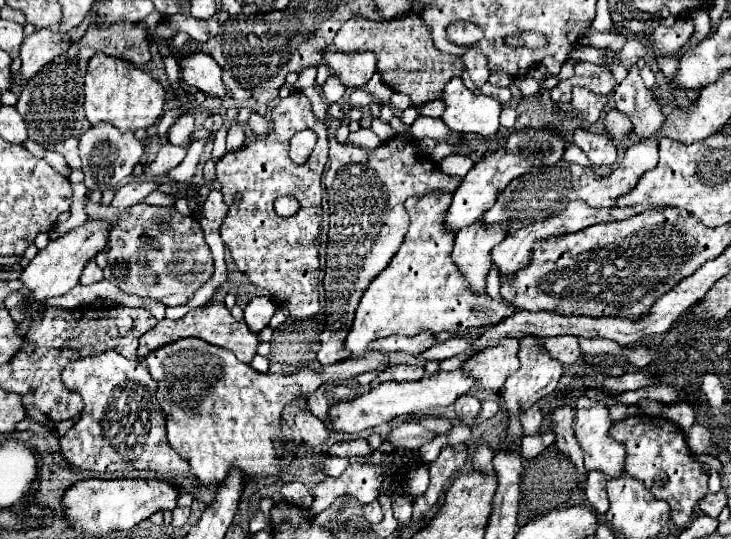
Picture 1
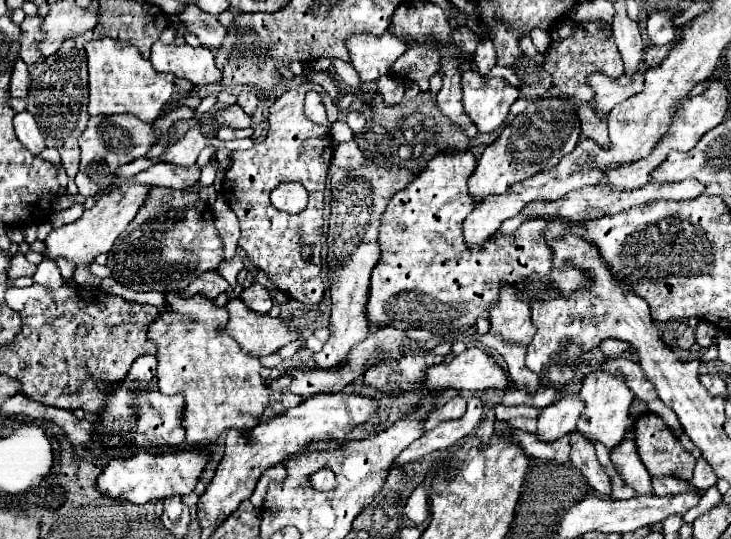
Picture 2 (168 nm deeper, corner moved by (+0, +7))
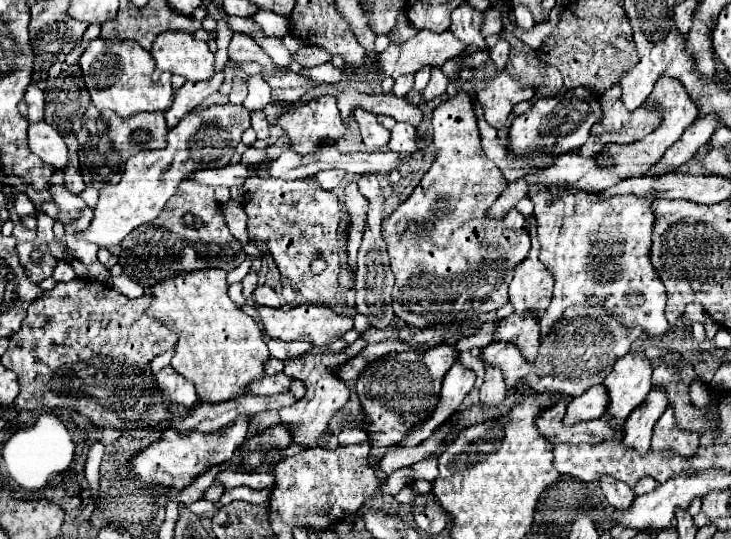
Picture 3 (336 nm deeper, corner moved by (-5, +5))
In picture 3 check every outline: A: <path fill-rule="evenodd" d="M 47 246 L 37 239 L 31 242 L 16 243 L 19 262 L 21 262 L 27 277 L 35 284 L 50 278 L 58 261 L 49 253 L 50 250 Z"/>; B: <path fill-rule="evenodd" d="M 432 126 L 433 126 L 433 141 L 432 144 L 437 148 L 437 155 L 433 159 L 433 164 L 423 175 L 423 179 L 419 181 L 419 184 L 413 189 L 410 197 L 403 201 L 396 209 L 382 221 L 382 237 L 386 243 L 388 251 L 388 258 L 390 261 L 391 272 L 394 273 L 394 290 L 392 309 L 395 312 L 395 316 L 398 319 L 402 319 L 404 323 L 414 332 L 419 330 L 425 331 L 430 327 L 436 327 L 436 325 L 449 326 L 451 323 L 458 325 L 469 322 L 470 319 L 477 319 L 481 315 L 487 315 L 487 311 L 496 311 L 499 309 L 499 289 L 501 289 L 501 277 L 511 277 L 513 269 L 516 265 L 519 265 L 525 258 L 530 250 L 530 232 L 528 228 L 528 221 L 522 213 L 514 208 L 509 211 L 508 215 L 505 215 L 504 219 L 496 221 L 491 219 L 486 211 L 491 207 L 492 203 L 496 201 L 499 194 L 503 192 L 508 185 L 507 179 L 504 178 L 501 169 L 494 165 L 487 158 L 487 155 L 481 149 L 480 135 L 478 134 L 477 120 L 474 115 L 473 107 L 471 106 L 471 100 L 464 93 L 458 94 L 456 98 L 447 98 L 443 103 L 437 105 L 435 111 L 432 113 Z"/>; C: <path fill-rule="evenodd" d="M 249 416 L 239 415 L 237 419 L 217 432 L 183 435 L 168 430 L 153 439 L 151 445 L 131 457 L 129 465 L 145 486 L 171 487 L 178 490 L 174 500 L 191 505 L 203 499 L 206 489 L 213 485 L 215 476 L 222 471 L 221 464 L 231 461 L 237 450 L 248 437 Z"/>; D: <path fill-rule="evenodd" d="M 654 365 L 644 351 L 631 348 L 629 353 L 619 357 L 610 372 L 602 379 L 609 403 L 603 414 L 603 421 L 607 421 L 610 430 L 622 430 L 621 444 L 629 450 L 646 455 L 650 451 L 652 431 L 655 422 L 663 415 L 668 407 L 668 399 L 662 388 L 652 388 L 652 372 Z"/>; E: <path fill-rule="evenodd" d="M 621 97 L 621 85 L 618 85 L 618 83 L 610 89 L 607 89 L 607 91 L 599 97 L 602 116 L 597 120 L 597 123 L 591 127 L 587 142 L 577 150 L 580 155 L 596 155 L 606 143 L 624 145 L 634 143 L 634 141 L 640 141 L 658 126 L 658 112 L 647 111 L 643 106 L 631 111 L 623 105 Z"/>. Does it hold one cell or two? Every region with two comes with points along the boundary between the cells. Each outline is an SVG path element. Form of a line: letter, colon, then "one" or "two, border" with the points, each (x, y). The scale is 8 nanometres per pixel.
A: one
B: one
C: two, border (220, 465), (216, 464), (206, 470), (178, 492)
D: two, border (651, 387), (644, 401), (624, 420), (622, 429)
E: one

